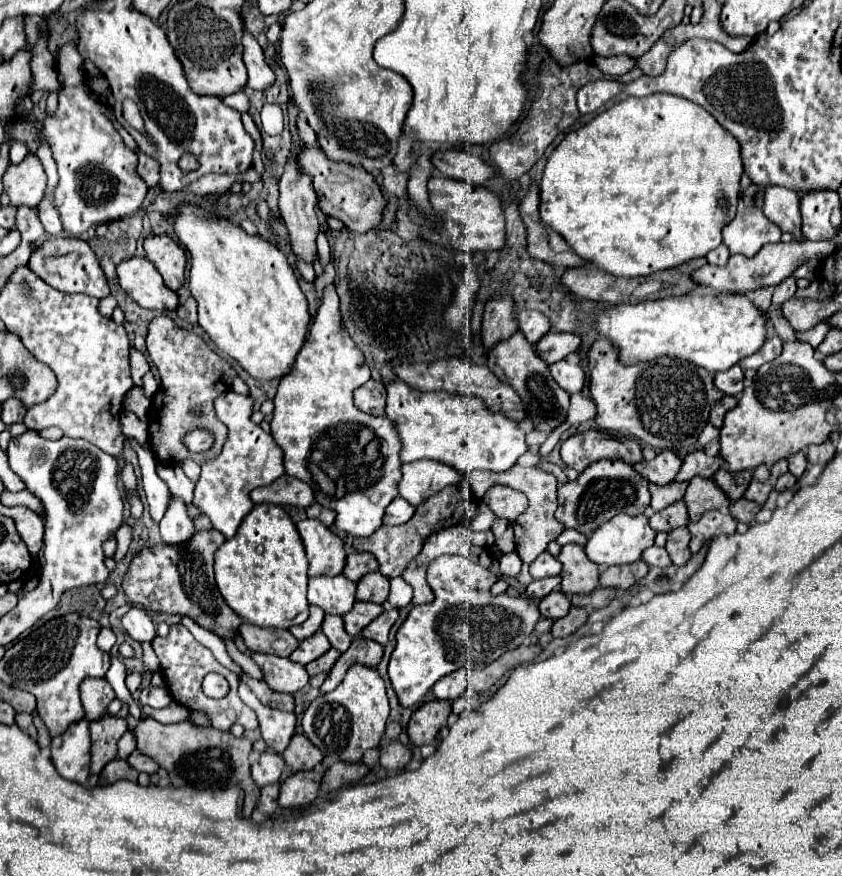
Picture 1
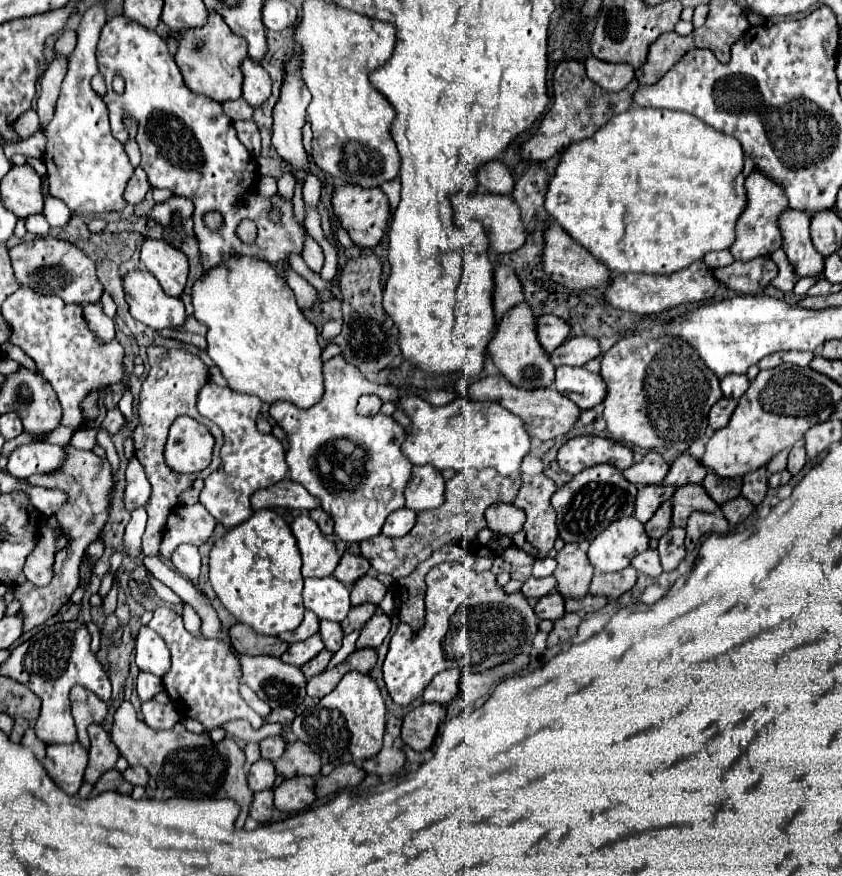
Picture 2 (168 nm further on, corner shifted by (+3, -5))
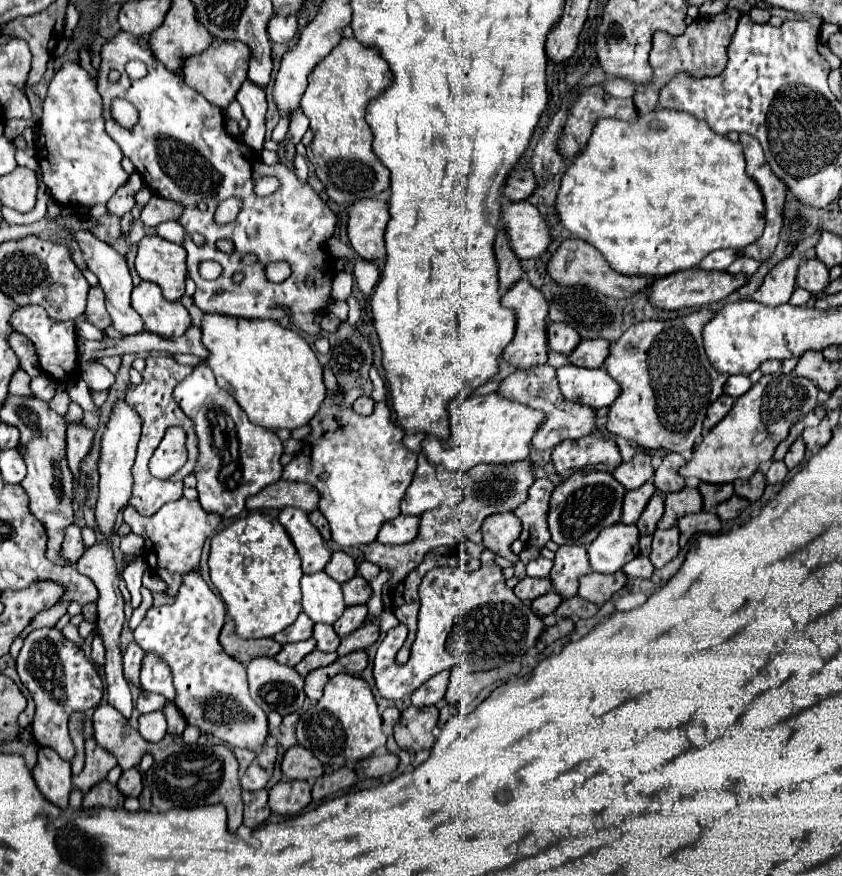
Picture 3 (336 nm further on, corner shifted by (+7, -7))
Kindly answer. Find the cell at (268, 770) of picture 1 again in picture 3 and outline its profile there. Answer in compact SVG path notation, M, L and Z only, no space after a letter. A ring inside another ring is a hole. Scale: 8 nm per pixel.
M253 761L247 767L245 775L241 777L241 787L243 791L259 791L259 789L265 789L267 781L269 781L269 773L263 767L259 767L257 761Z

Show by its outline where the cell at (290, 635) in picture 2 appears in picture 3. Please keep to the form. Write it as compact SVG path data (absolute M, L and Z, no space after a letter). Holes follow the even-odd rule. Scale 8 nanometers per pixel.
M299 613L297 621L293 625L289 625L287 629L283 629L281 633L275 633L273 639L279 641L281 645L285 645L285 643L293 643L293 641L305 641L311 635L313 635L313 621L305 613Z

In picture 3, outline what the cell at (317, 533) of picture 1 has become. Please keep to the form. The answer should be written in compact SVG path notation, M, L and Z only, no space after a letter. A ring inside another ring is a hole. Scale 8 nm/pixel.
M285 507L279 511L277 519L287 529L291 541L295 543L301 555L303 573L323 571L327 561L331 559L331 551L327 549L319 531L311 525L307 513L295 507Z

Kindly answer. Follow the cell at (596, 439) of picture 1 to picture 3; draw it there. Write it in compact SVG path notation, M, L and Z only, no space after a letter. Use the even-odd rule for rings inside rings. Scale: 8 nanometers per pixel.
M587 435L579 441L559 443L553 449L551 461L559 475L569 471L585 471L585 469L611 473L615 465L621 463L621 455L615 441L599 435Z

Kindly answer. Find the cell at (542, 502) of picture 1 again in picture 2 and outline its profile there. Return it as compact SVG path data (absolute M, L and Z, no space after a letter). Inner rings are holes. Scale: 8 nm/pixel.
M543 473L541 475L521 475L521 489L515 495L515 505L527 513L527 521L525 521L523 529L513 537L513 545L523 549L533 559L547 557L547 553L553 549L553 543L557 539L555 511L549 503L549 497L555 493L555 489L557 489L557 485Z

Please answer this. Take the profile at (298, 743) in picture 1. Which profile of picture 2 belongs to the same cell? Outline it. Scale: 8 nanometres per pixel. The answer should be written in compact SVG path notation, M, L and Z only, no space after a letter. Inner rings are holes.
M289 741L285 747L285 753L275 763L275 767L277 767L277 773L283 777L297 777L297 775L317 777L321 771L321 759L305 743Z

